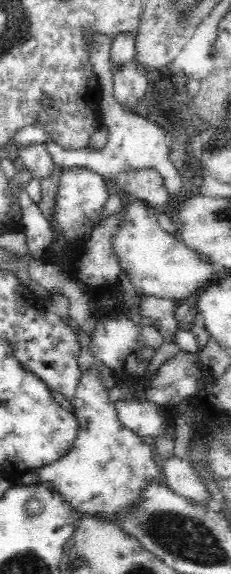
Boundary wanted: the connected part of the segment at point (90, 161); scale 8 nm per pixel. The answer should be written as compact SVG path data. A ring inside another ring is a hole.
M100 38L98 44L94 44L94 48L90 50L92 57L92 65L96 75L99 77L99 85L101 88L100 104L102 106L103 117L105 123L108 124L107 144L102 150L69 151L55 144L51 139L44 142L50 157L55 164L61 168L84 167L94 170L94 172L102 176L109 176L112 172L121 171L122 169L144 169L152 168L163 177L169 196L176 196L182 192L182 180L174 165L168 159L168 151L170 146L169 134L157 126L156 123L149 121L147 118L138 116L137 119L130 112L126 112L122 105L114 99L113 95L113 72L110 70L110 46L112 42Z

